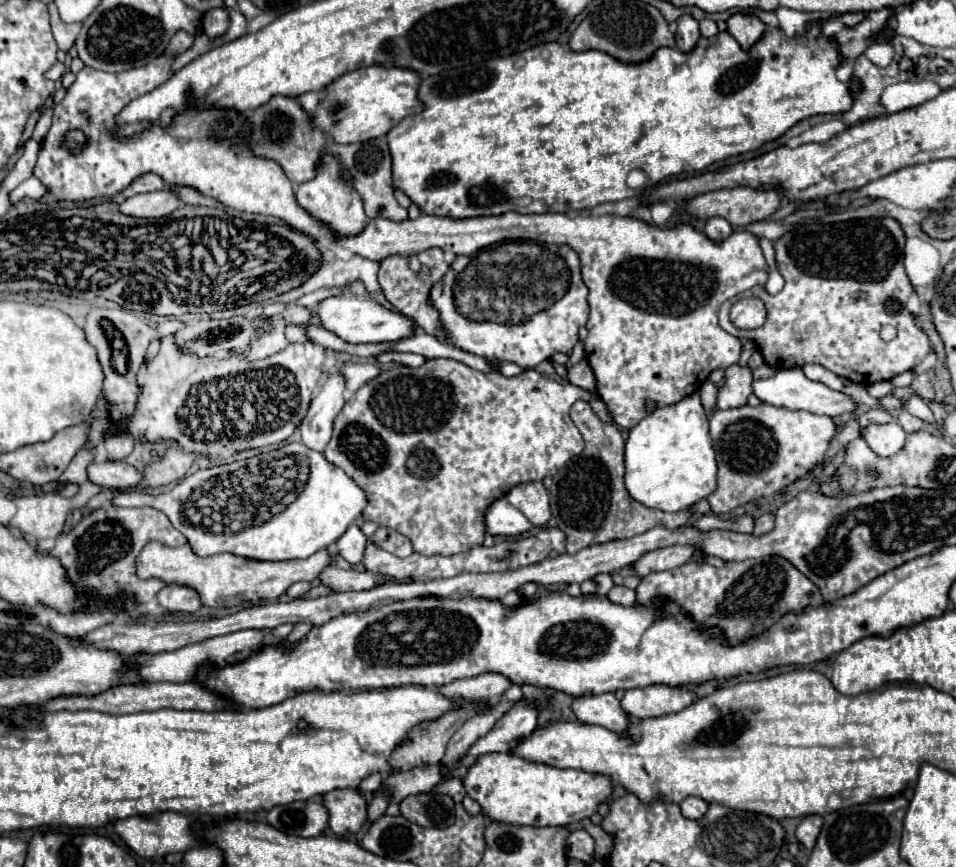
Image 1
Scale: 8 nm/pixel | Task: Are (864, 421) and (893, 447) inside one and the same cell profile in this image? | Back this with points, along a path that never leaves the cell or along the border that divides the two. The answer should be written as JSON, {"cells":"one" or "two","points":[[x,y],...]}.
{"cells":"two","points":[[860,432],[862,432],[865,428],[872,426],[873,424],[888,424],[889,422],[892,422],[896,417]]}

